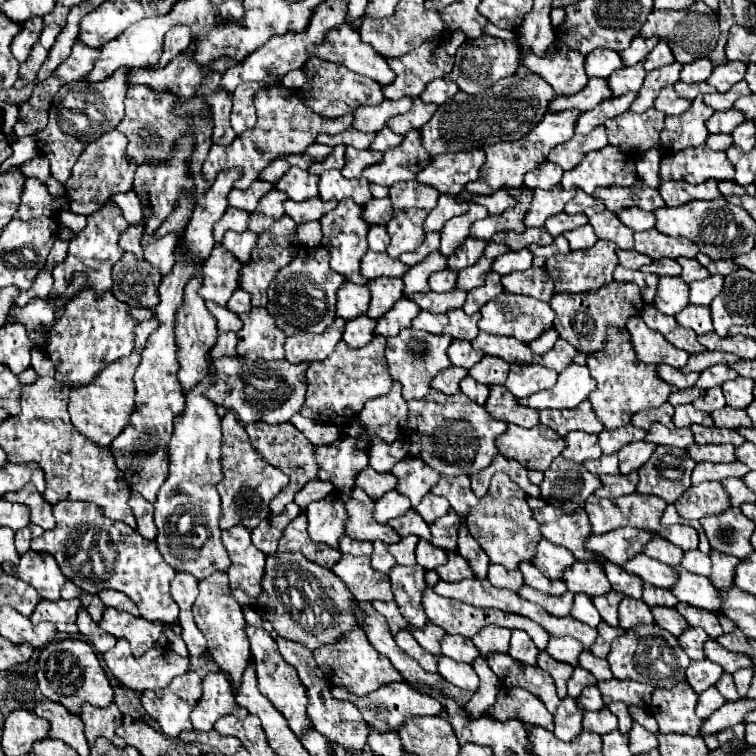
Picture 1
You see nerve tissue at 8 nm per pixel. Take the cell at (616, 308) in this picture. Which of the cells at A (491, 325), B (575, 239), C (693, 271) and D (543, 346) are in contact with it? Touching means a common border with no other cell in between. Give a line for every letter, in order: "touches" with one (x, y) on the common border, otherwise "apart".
A: touches (554, 313)
B: apart
C: apart
D: touches (556, 331)

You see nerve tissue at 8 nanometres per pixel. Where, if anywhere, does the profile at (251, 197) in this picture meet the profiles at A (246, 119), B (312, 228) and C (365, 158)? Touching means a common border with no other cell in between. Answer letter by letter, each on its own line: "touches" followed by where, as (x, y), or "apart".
A: apart
B: apart
C: apart

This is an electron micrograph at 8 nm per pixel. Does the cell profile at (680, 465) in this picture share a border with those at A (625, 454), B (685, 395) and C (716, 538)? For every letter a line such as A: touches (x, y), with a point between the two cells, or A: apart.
A: touches (648, 459)
B: apart
C: apart

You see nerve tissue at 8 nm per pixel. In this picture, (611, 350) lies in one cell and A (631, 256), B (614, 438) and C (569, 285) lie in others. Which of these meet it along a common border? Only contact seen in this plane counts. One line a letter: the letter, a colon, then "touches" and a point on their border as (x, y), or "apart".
A: apart
B: touches (617, 427)
C: apart

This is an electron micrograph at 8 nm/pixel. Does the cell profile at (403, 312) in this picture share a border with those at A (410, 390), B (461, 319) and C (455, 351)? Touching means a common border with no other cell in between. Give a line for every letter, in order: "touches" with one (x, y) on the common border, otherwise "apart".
A: touches (399, 331)
B: apart
C: apart

